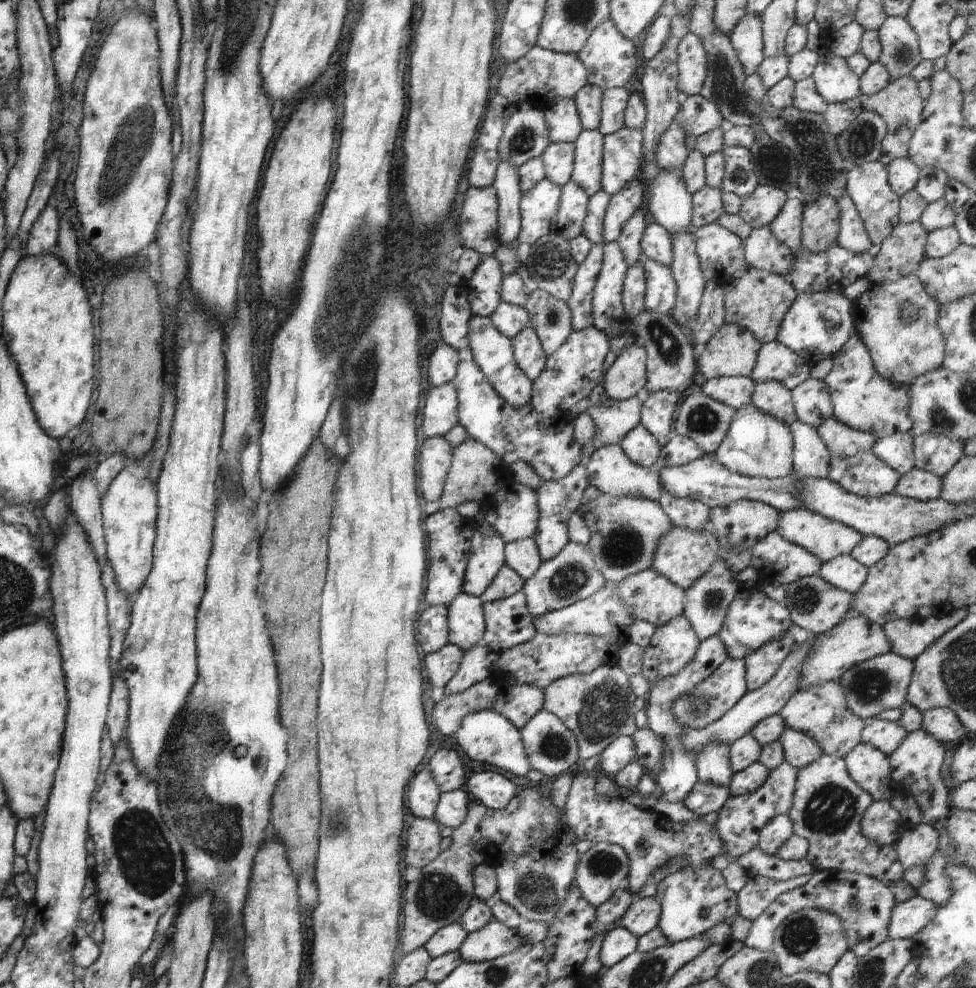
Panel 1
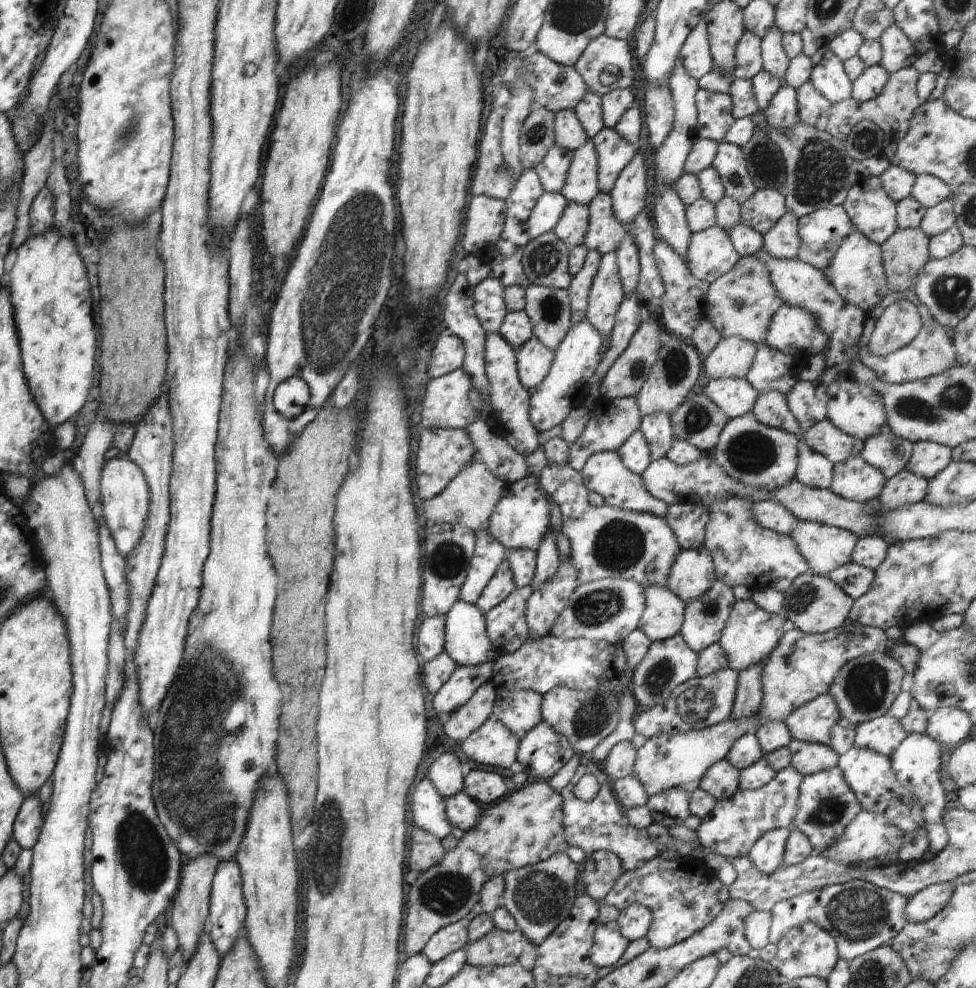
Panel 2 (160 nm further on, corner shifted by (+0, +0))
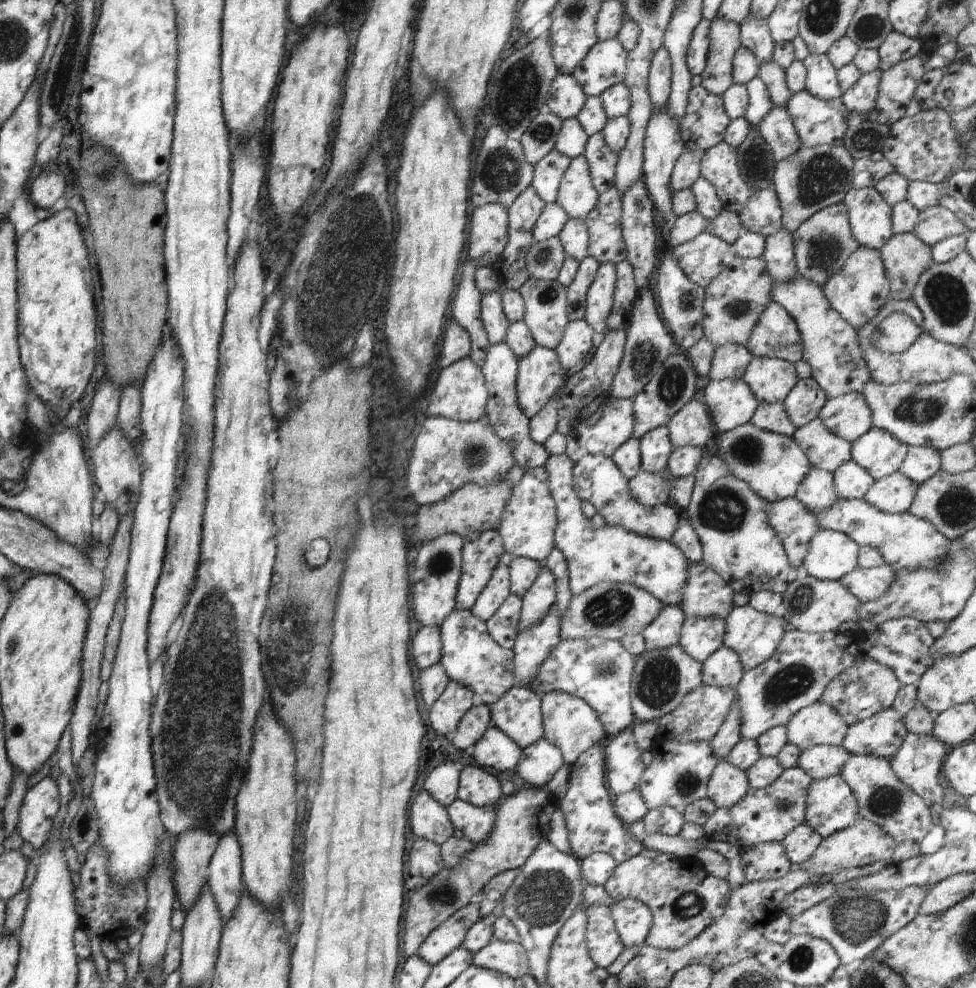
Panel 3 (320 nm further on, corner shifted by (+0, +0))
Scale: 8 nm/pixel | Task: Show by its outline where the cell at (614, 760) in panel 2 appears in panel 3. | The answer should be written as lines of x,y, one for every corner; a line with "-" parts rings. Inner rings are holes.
630,728
607,739
604,752
606,786
613,796
639,787
645,768
641,753

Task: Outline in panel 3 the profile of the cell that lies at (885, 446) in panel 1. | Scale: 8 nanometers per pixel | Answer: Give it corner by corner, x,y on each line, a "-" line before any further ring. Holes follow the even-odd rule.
872,427
861,438
852,443
851,460
860,464
866,472
878,481
900,470
908,447
886,430

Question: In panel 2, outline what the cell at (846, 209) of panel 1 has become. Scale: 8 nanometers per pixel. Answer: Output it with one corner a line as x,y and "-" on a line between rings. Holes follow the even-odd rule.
853,226
851,233
836,251
830,266
824,270
824,276
829,277
829,283
836,289
836,292
847,303
861,308
865,313
872,311
890,293
881,252
881,245
862,236
862,233

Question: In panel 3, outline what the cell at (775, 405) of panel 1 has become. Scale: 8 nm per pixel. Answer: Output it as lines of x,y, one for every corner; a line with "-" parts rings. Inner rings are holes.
784,401
776,404
760,403
749,422
761,430
788,437
793,437
796,430
788,417

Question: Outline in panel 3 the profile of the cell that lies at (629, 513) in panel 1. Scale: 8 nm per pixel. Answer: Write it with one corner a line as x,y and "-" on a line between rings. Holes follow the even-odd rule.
566,454
550,455
544,466
556,508
554,543
564,554
571,594
582,594
600,582
627,583
650,592
663,604
681,607
689,564
684,554
670,540
640,536
622,526
602,524
600,528
594,528
590,518
586,518
582,500
572,485
573,466

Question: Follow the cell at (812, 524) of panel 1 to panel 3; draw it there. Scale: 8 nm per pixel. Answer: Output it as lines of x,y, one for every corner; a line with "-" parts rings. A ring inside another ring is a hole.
818,530
808,546
802,574
824,581
840,581
842,576
858,567
861,547
840,531

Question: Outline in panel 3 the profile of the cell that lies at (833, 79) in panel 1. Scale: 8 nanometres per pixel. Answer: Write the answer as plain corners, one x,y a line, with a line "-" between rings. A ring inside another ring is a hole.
810,54
803,62
807,71
805,90
823,100
833,100
843,95
837,71
826,55

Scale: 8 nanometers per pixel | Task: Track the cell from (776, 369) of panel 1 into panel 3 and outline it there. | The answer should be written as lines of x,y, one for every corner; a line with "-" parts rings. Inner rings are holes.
753,356
741,380
750,386
759,404
786,401
799,382
792,363
766,356

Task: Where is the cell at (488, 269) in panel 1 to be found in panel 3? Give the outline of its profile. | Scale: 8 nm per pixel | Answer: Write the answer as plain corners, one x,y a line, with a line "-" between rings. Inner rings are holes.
494,290
481,295
481,320
490,345
505,342
509,323
502,307
502,291

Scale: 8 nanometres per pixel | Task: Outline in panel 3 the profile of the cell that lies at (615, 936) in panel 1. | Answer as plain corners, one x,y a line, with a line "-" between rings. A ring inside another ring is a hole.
586,905
588,924
586,924
586,941
589,956
602,969
611,966
624,951
624,944
616,932
610,907

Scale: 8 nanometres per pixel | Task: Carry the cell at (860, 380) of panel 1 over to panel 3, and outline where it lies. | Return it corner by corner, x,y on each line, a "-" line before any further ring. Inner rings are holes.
856,392
827,400
819,420
827,430
850,443
854,443
873,427
872,410
863,394

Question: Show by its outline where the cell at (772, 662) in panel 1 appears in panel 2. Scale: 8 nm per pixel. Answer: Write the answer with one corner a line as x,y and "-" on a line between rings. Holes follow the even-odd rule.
769,657
762,664
758,663
739,672
735,701
731,710
732,720
739,721
743,717
754,715
762,702
761,670

